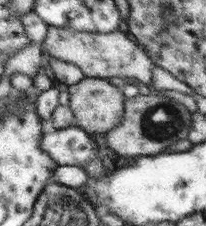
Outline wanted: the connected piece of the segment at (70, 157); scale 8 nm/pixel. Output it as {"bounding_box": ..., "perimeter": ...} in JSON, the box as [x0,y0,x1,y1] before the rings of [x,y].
{"bounding_box":[41,124,95,169],"perimeter":[[[75,124],[66,129],[56,129],[43,135],[41,147],[60,165],[79,166],[84,169],[95,159],[95,144],[90,134]]]}

